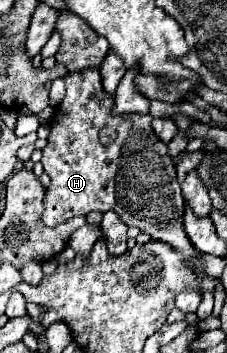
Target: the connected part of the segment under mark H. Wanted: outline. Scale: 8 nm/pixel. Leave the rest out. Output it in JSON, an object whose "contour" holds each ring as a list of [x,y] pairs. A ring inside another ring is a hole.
{"contour":[[[79,72],[79,76],[67,76],[65,78],[65,84],[67,84],[67,92],[65,92],[65,98],[63,102],[57,106],[55,114],[53,114],[53,120],[51,120],[51,134],[47,138],[47,148],[43,150],[43,158],[41,158],[41,164],[45,168],[45,172],[51,176],[51,184],[47,188],[47,194],[45,194],[45,212],[43,212],[43,224],[47,226],[57,226],[61,222],[67,222],[69,218],[75,218],[75,216],[87,216],[91,212],[117,212],[119,218],[127,224],[127,226],[137,226],[143,234],[149,234],[151,240],[157,240],[157,242],[165,242],[165,244],[171,244],[173,250],[177,250],[181,254],[181,260],[191,264],[191,262],[197,262],[201,258],[199,250],[191,244],[191,240],[187,238],[185,234],[185,228],[183,228],[183,212],[185,212],[185,200],[181,196],[181,188],[179,188],[179,182],[177,182],[177,174],[175,174],[175,164],[173,164],[173,158],[167,154],[167,146],[155,136],[153,128],[151,128],[151,116],[111,116],[111,96],[107,96],[103,92],[103,86],[101,86],[101,76],[99,72]]]}

